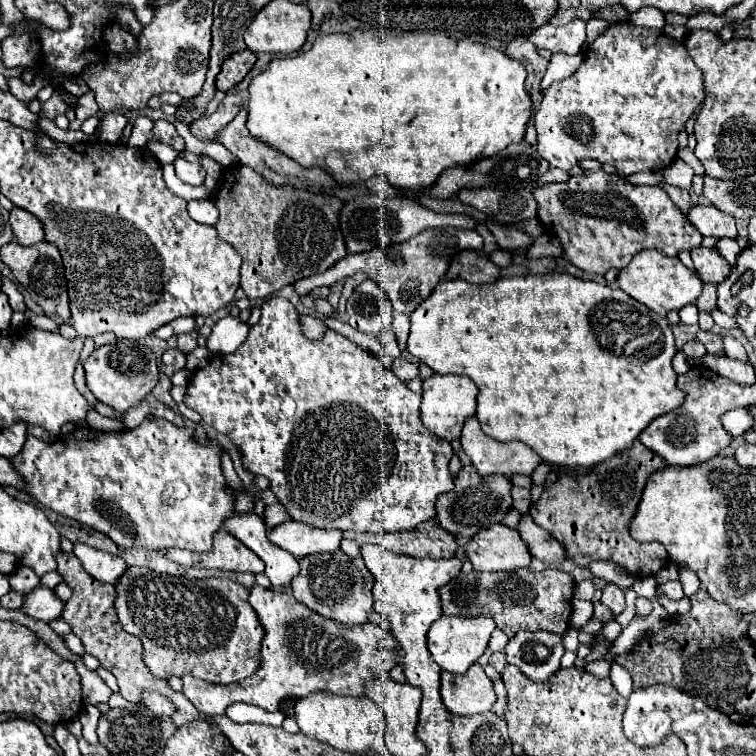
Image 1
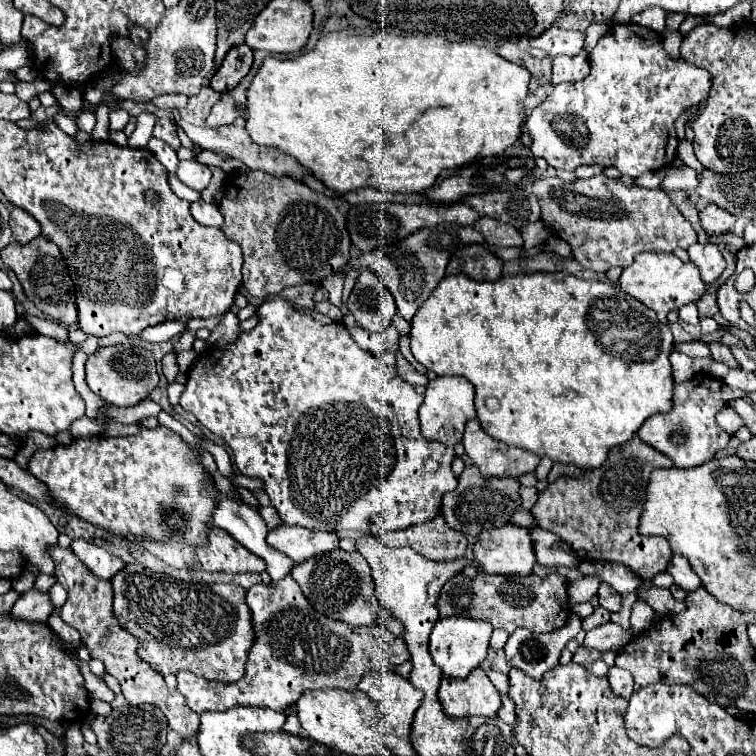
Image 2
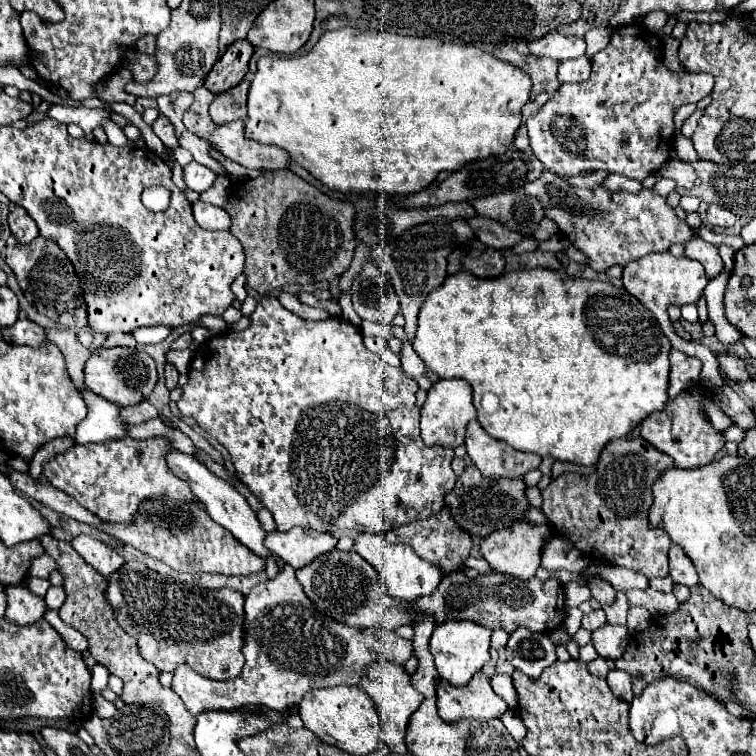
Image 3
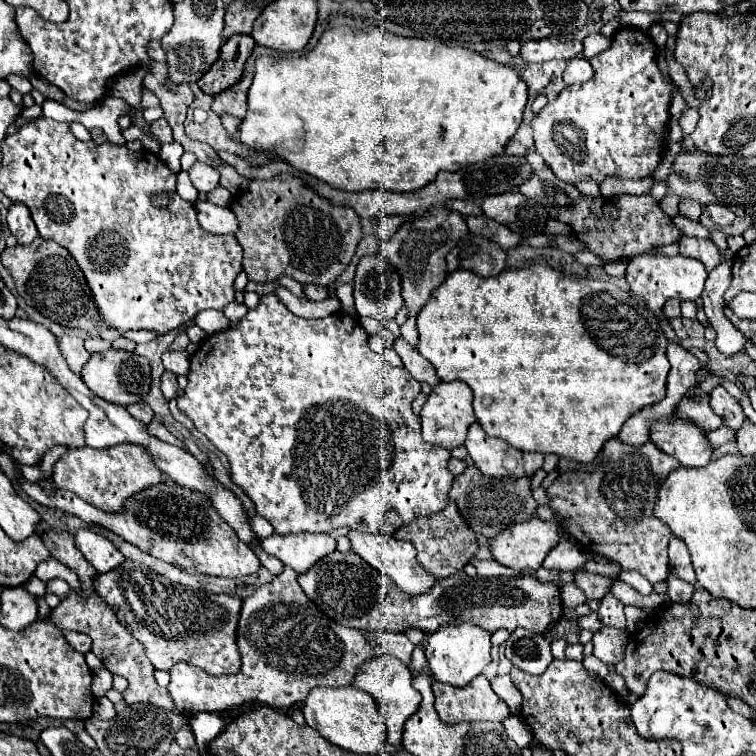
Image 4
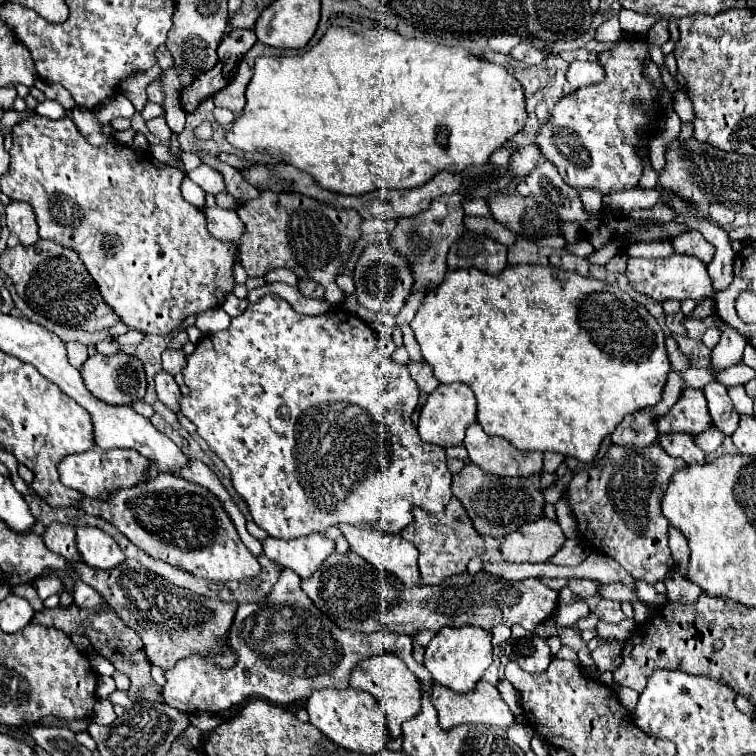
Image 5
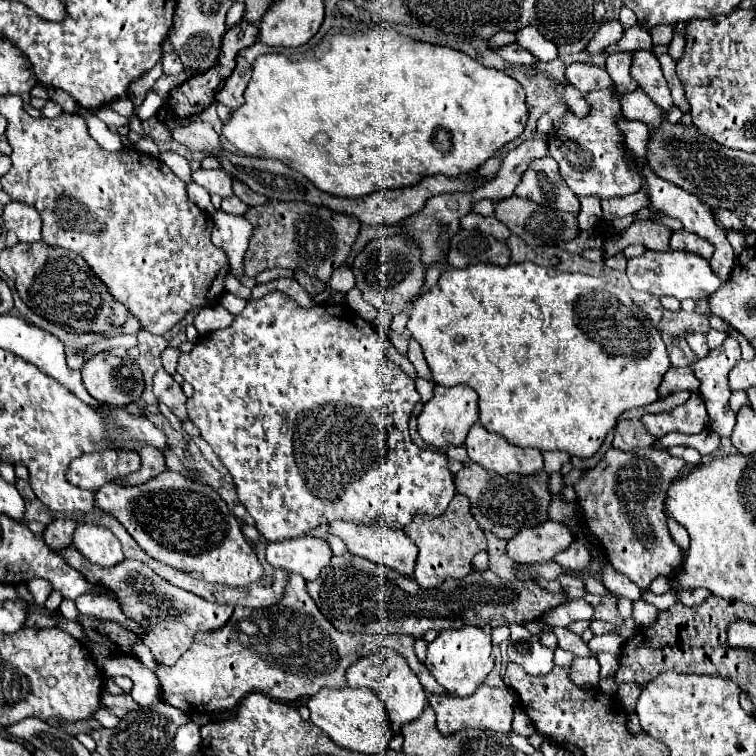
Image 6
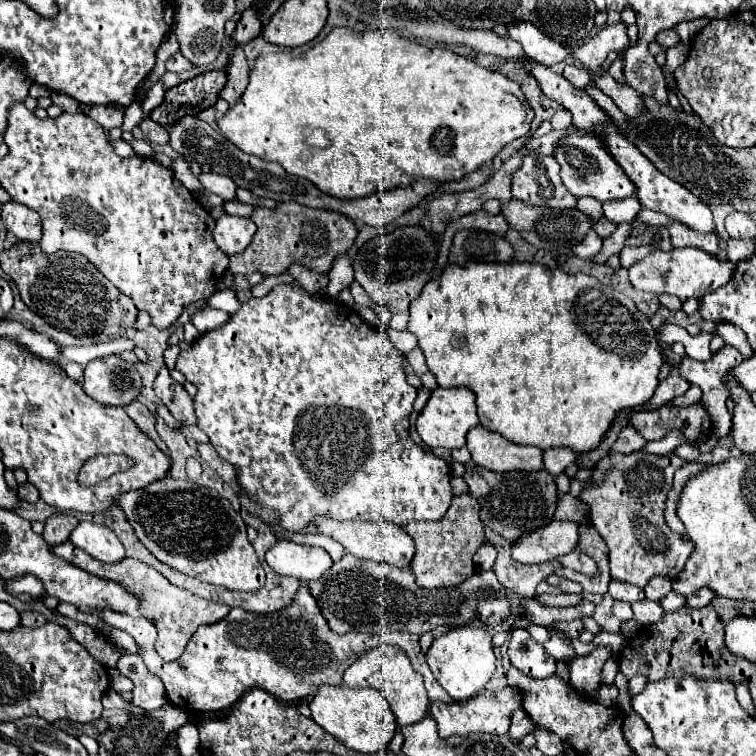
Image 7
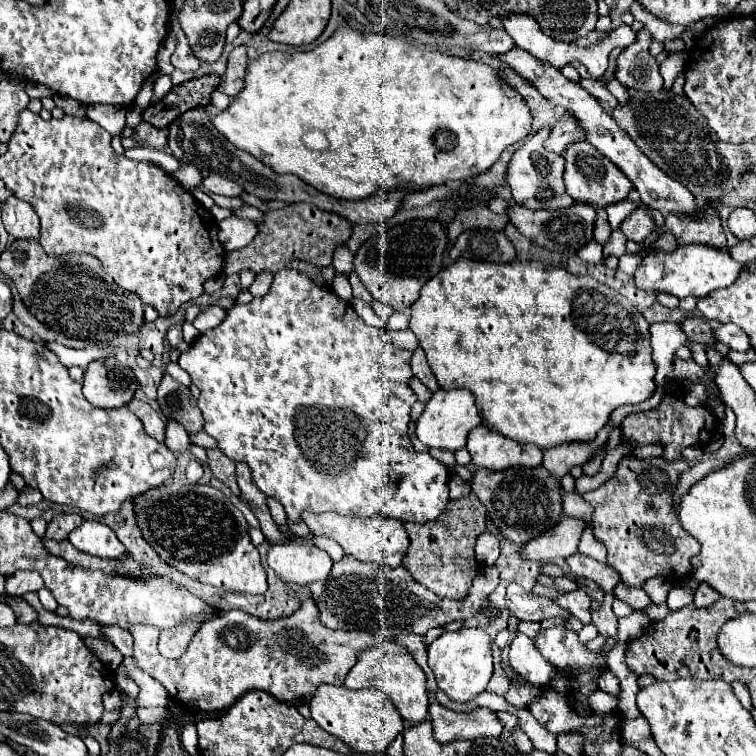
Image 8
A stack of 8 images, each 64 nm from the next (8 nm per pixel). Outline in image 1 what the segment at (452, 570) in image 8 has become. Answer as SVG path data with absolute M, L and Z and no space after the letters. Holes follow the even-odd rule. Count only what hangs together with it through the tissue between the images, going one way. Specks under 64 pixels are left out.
M436 520L424 522L412 532L388 532L376 536L378 546L396 554L408 554L416 558L452 558L458 550L458 540Z

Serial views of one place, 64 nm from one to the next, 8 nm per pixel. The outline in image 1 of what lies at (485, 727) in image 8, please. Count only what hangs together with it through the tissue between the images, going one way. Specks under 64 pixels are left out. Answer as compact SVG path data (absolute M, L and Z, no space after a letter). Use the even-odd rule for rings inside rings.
M472 664L472 668L462 676L442 672L440 696L444 706L458 716L490 712L496 702L494 684L478 664Z

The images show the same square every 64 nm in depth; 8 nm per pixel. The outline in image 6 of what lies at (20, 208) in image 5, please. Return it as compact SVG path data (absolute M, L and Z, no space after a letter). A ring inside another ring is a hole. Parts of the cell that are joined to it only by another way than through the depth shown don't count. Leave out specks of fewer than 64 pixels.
M8 202L4 206L4 226L18 236L20 242L40 242L42 220L40 214L22 202Z

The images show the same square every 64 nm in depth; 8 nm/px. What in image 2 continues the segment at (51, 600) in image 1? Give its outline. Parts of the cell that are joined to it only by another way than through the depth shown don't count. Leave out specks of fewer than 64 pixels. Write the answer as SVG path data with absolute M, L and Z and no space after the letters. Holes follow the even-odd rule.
M28 590L20 594L10 610L12 618L26 620L26 622L46 622L52 612L54 612L54 606L48 594L42 594L38 590Z

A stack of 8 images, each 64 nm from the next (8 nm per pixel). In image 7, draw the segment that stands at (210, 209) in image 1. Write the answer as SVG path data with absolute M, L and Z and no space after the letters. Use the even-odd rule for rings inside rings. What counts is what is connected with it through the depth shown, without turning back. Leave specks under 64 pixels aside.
M224 214L216 220L214 228L214 242L222 252L238 254L244 252L246 246L252 242L252 236L256 234L256 224L250 218L238 218Z

